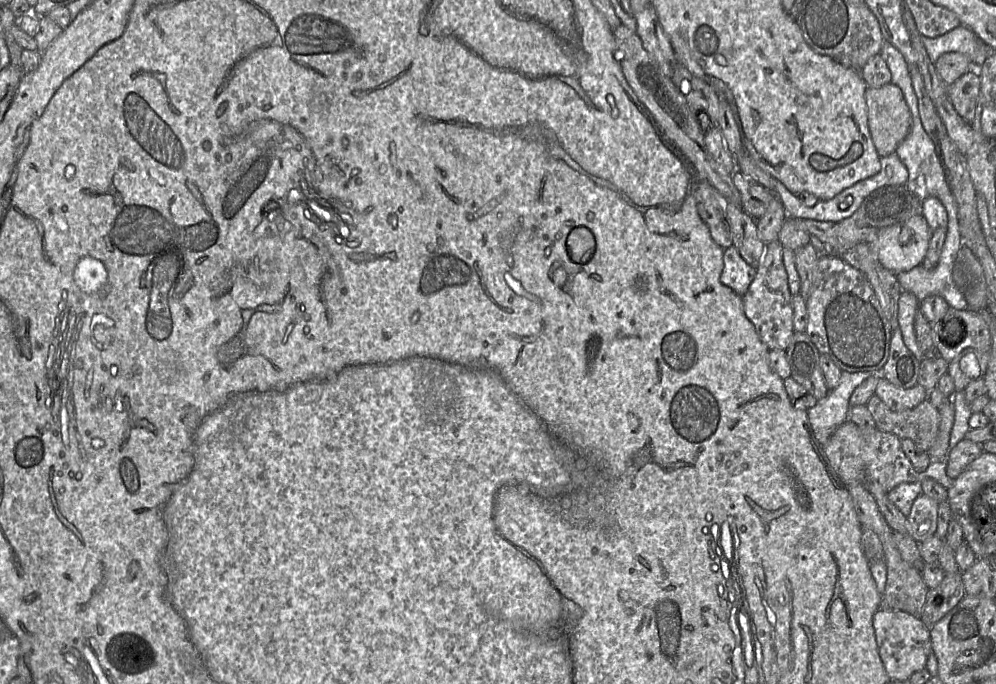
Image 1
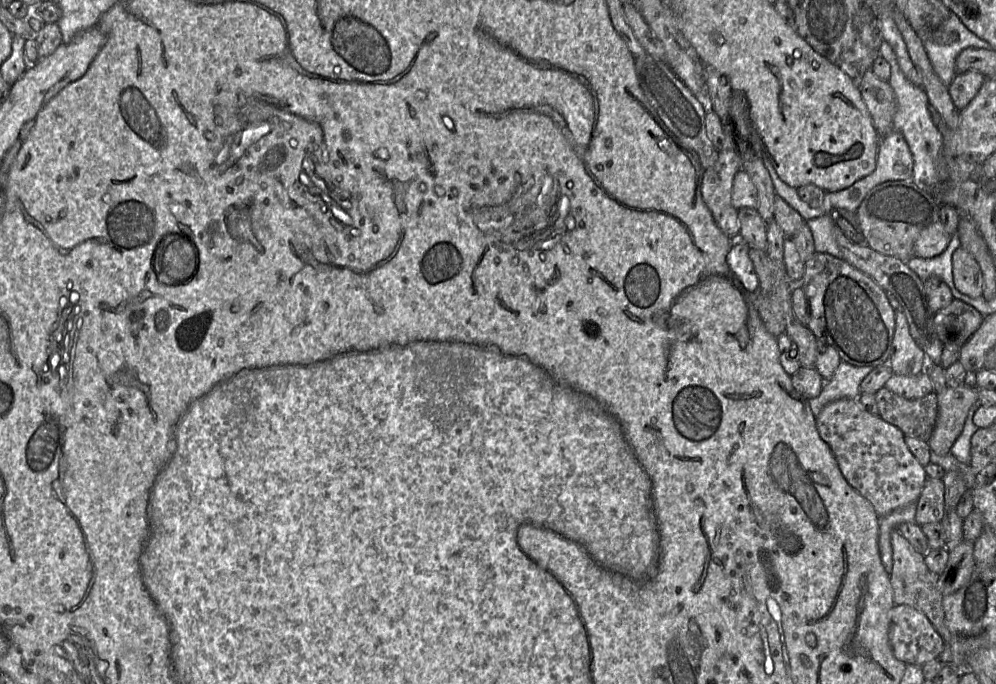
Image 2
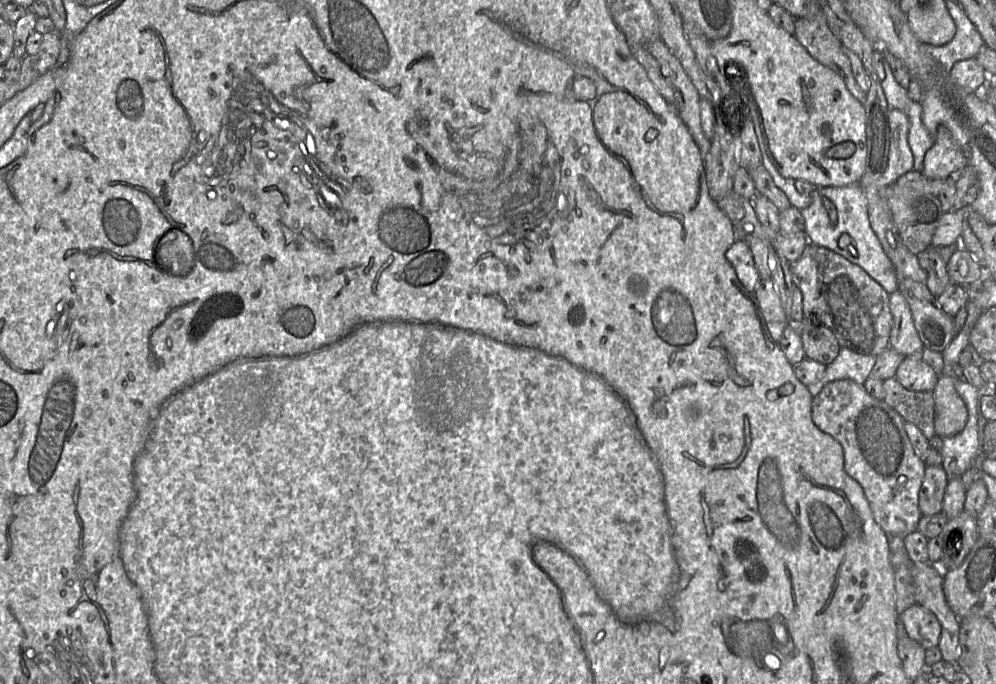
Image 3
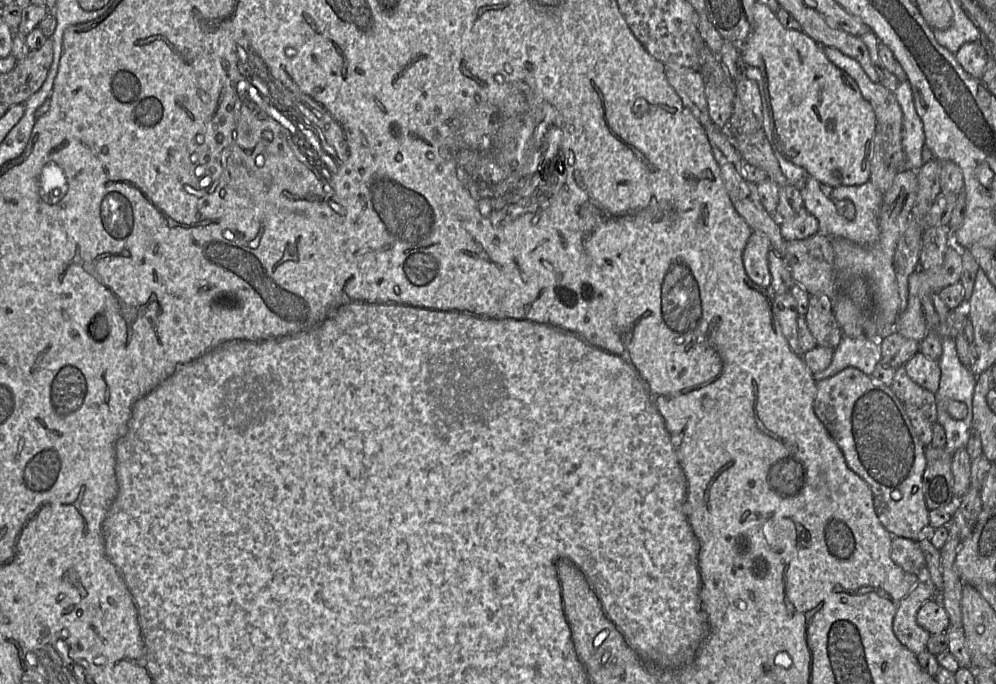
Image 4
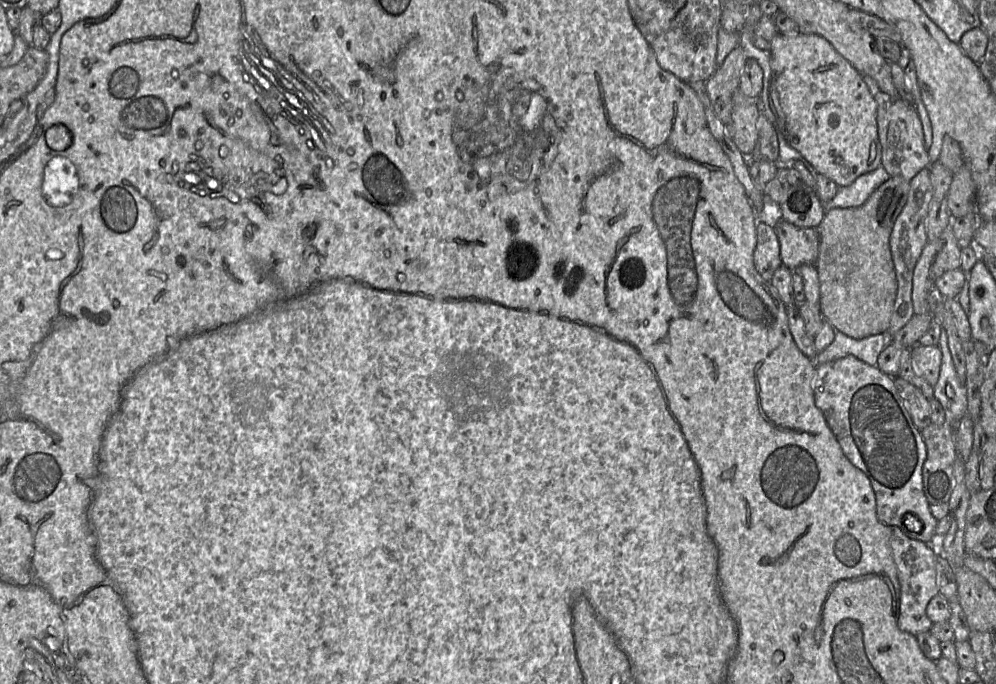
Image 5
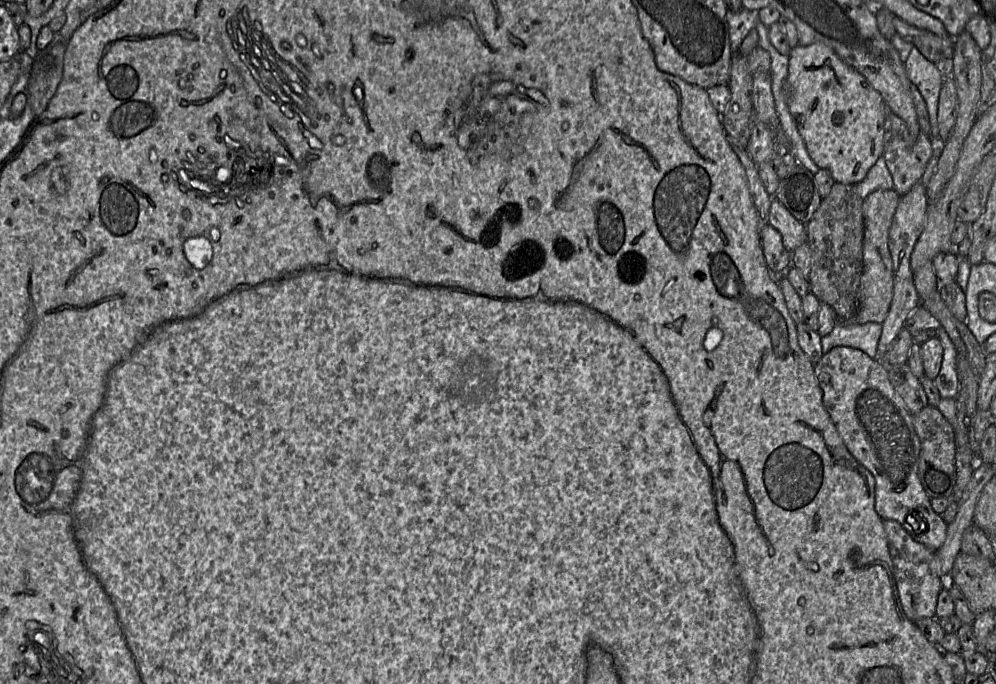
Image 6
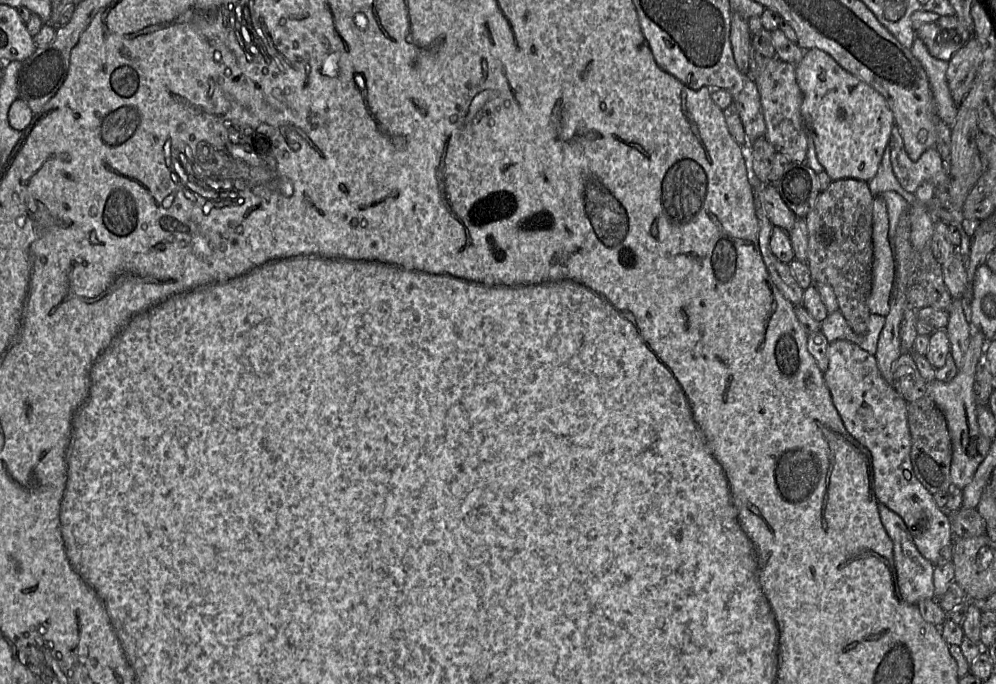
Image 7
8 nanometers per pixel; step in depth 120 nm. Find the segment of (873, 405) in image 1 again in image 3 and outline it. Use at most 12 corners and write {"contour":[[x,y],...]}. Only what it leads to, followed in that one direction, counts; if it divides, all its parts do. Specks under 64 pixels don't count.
{"contour":[[883,381],[884,401],[927,439],[935,435],[933,391]]}

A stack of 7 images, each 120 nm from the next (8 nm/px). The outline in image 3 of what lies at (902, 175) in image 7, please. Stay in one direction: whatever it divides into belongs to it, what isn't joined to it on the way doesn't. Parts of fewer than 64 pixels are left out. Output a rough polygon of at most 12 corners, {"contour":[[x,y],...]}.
{"contour":[[822,17],[795,19],[794,36],[837,72],[863,105],[840,39]]}

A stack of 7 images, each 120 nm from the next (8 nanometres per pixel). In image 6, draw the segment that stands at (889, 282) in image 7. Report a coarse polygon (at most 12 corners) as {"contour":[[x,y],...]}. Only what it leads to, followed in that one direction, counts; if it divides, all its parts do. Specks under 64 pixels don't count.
{"contour":[[900,195],[863,199],[863,272],[853,324],[882,324],[894,288],[888,236]]}

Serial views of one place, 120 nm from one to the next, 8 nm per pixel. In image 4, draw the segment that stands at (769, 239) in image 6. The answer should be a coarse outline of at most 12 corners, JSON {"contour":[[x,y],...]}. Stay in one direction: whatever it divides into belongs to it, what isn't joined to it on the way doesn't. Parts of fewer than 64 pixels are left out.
{"contour":[[754,230],[743,251],[745,272],[768,288],[771,249],[767,235]]}

